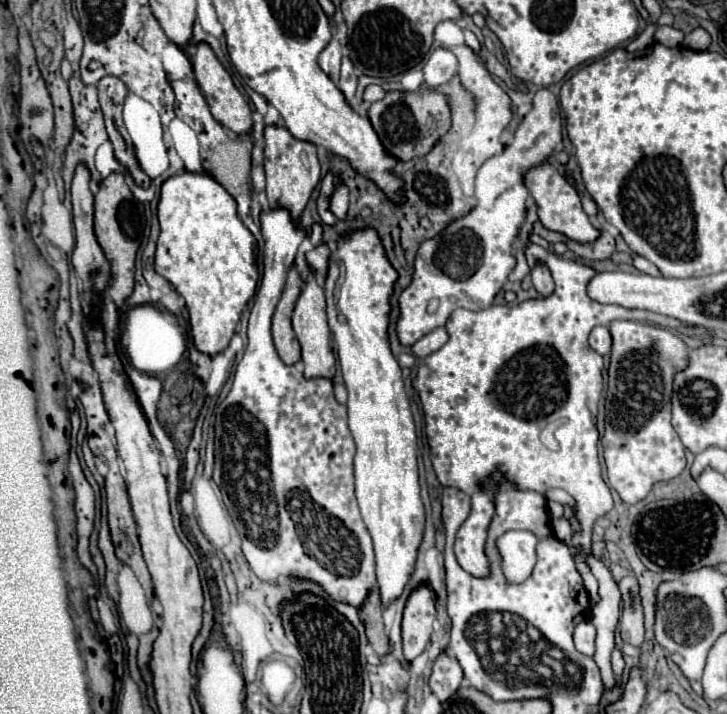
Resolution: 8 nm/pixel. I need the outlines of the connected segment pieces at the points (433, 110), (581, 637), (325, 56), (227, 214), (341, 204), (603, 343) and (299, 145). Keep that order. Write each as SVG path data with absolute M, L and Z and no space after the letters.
M424 88L418 92L386 92L386 96L374 102L368 110L368 118L382 140L384 148L394 154L400 162L408 162L412 158L424 158L434 144L450 130L452 116L448 96L440 94L432 88Z
M580 622L574 630L574 644L576 650L586 654L586 656L594 656L594 640L596 640L596 630L592 626L592 622Z
M332 38L332 42L318 56L318 66L330 76L332 82L338 82L338 76L340 76L340 58L342 58L340 44L338 44L338 40Z
M176 174L162 184L158 204L160 236L154 268L186 300L198 352L216 356L234 336L248 300L256 292L256 240L236 214L234 198L210 174Z
M338 184L334 190L334 196L330 200L330 210L336 218L346 218L348 212L348 188L344 184Z
M604 326L594 328L592 334L590 334L590 346L592 346L598 354L602 354L602 356L610 354L610 350L612 350L612 336L610 336L610 330L604 328Z
M266 126L264 140L266 140L264 170L266 170L268 206L272 210L284 208L290 212L294 222L300 222L300 216L308 204L308 198L320 182L320 164L316 158L316 146L310 142L296 140L286 128L278 128L278 126Z

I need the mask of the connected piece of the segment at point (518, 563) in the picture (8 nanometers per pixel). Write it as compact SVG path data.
M510 530L496 540L508 584L522 584L536 564L536 538L526 530Z

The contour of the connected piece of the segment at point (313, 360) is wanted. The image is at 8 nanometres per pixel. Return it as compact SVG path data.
M312 274L306 276L302 294L296 302L296 308L292 314L292 328L302 346L302 364L304 364L306 378L318 378L318 376L332 378L336 358L334 358L334 346L332 346L332 332L326 322L326 298L324 298L324 290L316 284L316 278Z

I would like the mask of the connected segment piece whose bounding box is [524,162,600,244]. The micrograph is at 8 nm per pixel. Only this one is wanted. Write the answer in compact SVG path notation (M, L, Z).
M544 162L540 166L530 168L524 176L524 182L526 182L530 194L534 196L536 206L540 206L538 218L540 218L544 228L558 232L558 234L564 234L566 238L570 238L578 244L588 244L588 242L594 242L600 238L600 232L590 224L588 216L582 210L582 202L580 202L576 188L552 164Z

